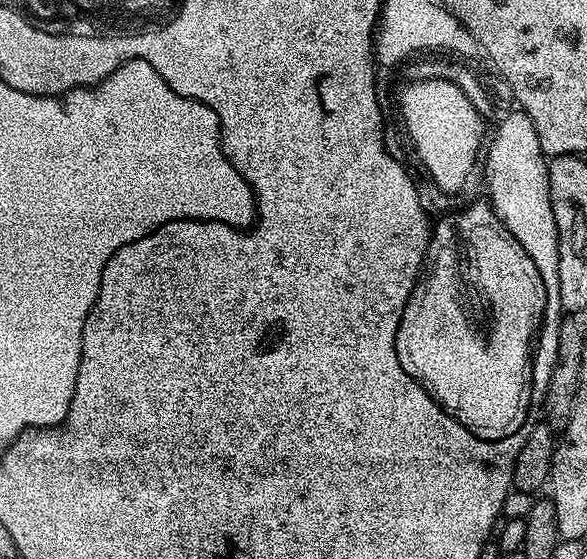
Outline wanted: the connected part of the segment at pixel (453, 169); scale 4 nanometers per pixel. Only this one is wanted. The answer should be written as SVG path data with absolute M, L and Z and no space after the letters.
M444 79L418 80L415 88L406 94L404 113L410 120L419 161L423 169L428 170L435 187L442 191L443 188L464 186L468 168L474 168L472 158L478 152L476 143L484 139L484 118L472 106L468 96L459 86Z

